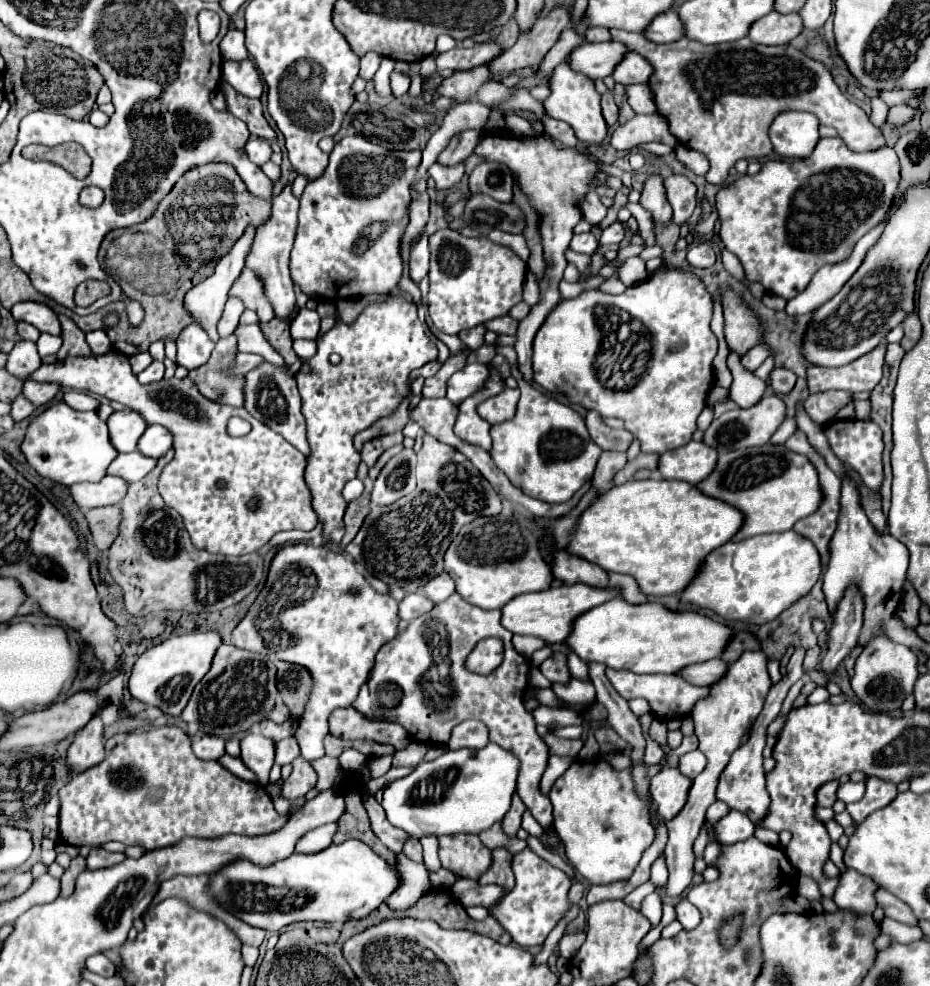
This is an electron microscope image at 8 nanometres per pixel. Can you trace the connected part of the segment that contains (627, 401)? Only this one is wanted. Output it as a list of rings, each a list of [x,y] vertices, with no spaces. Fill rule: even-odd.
[[[674,268],[634,288],[626,288],[618,296],[602,290],[584,290],[576,298],[562,300],[536,332],[532,356],[534,382],[552,394],[560,392],[568,396],[572,404],[580,404],[586,410],[622,418],[626,430],[642,442],[644,454],[662,454],[680,448],[690,442],[696,430],[696,418],[706,406],[706,394],[714,380],[712,360],[718,352],[718,340],[710,330],[710,320],[712,302],[704,284],[694,274]],[[624,324],[630,326],[628,334],[622,332]]]

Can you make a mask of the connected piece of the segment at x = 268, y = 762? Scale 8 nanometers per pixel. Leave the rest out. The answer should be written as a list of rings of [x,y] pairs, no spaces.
[[[250,732],[242,738],[240,746],[242,762],[256,774],[258,784],[268,786],[268,772],[274,764],[274,740],[268,740],[258,732]]]

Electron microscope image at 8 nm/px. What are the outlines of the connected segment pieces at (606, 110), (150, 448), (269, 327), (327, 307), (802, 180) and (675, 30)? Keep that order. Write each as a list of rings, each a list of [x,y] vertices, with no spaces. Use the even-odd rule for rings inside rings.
[[[606,92],[602,96],[602,114],[604,114],[604,120],[608,126],[614,126],[618,122],[618,106],[614,102],[612,92]]]
[[[148,426],[144,436],[140,436],[136,450],[148,458],[160,458],[172,448],[172,436],[164,426]]]
[[[274,318],[268,324],[262,324],[260,328],[262,328],[266,340],[274,346],[274,350],[286,360],[288,366],[292,366],[298,360],[298,356],[292,350],[292,338],[290,338],[290,332],[288,332],[290,322],[284,322],[284,320]]]
[[[320,302],[318,304],[318,314],[322,318],[322,326],[320,326],[320,332],[318,332],[318,338],[334,326],[334,314],[336,314],[336,306],[330,304],[330,302]]]
[[[820,138],[816,150],[808,156],[808,158],[802,158],[802,160],[794,160],[794,162],[786,162],[786,160],[768,160],[762,170],[754,176],[740,176],[736,182],[724,186],[718,194],[716,194],[716,210],[720,214],[720,220],[722,220],[722,228],[718,232],[722,244],[738,256],[744,272],[746,272],[746,278],[748,280],[756,280],[764,286],[764,290],[768,294],[776,294],[776,296],[782,296],[786,300],[794,298],[798,292],[802,292],[806,288],[806,284],[812,280],[812,276],[824,266],[824,264],[834,264],[834,262],[840,262],[844,258],[850,256],[854,244],[870,230],[874,228],[886,214],[886,210],[890,208],[892,204],[892,194],[896,191],[898,186],[898,180],[900,180],[900,162],[898,162],[898,156],[894,154],[892,148],[880,148],[880,150],[874,150],[874,152],[852,152],[846,148],[846,144],[840,140],[840,138]]]
[[[662,12],[660,16],[656,16],[656,20],[652,20],[652,24],[648,24],[642,36],[646,40],[664,44],[664,42],[674,42],[682,38],[684,30],[682,30],[682,22],[678,20],[676,12]]]

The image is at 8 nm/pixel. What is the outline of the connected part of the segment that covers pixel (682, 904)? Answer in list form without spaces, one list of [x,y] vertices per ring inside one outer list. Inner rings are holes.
[[[680,900],[676,904],[676,916],[678,916],[678,922],[682,924],[684,930],[694,930],[700,924],[698,908],[694,904],[690,904],[688,900]]]

